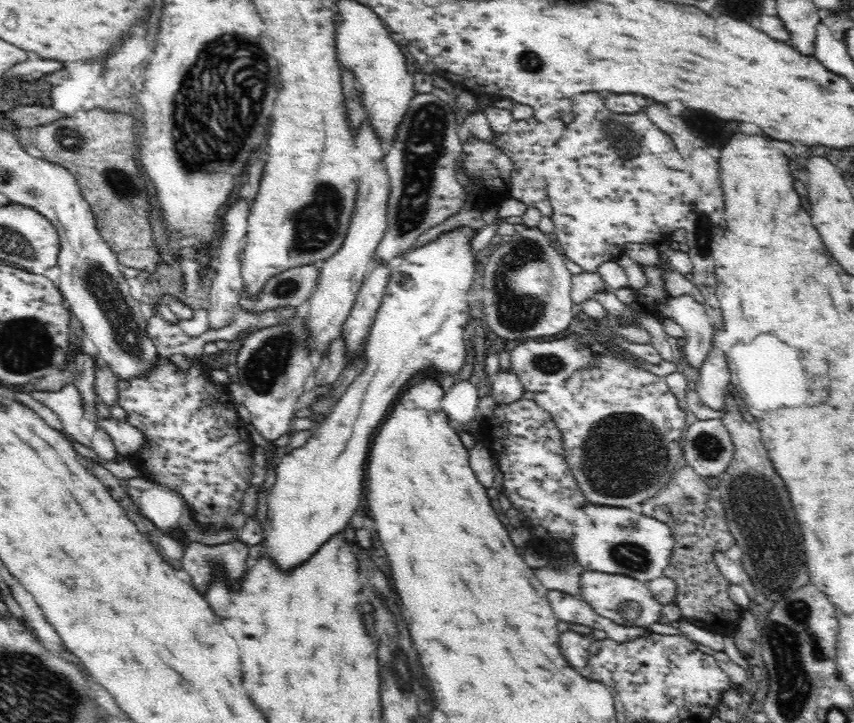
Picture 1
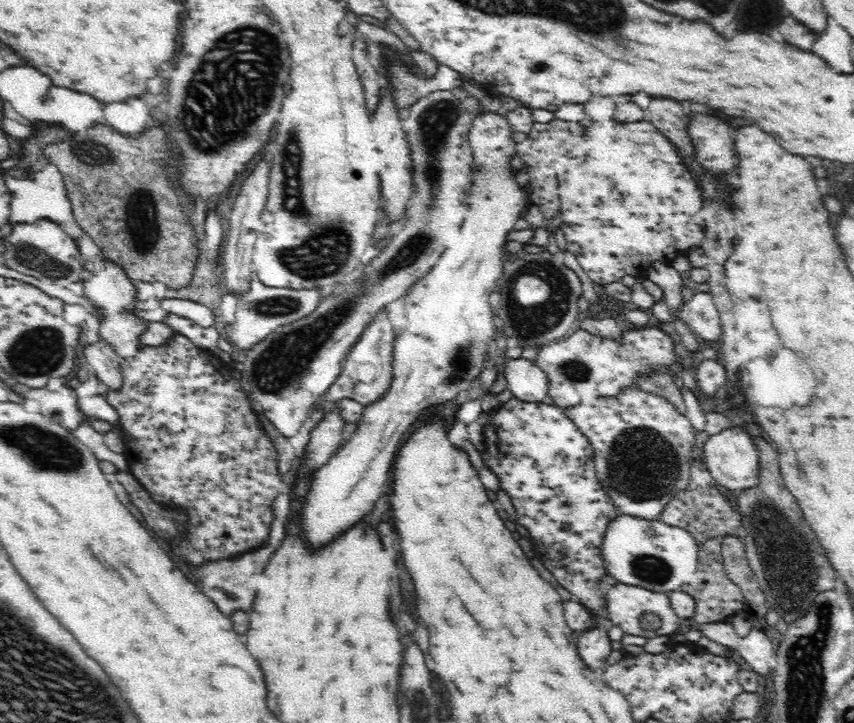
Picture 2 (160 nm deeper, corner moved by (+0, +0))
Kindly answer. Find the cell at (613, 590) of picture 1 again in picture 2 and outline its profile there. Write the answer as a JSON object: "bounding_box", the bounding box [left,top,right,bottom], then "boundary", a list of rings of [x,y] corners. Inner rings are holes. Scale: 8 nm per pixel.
{"bounding_box":[605,581,680,640],"boundary":[[[614,581],[608,587],[605,597],[610,625],[620,626],[625,634],[644,636],[648,640],[657,636],[670,638],[670,636],[678,634],[680,618],[676,611],[672,609],[672,603],[670,603],[670,598],[666,593],[659,593],[658,591],[646,590],[644,587]]]}

